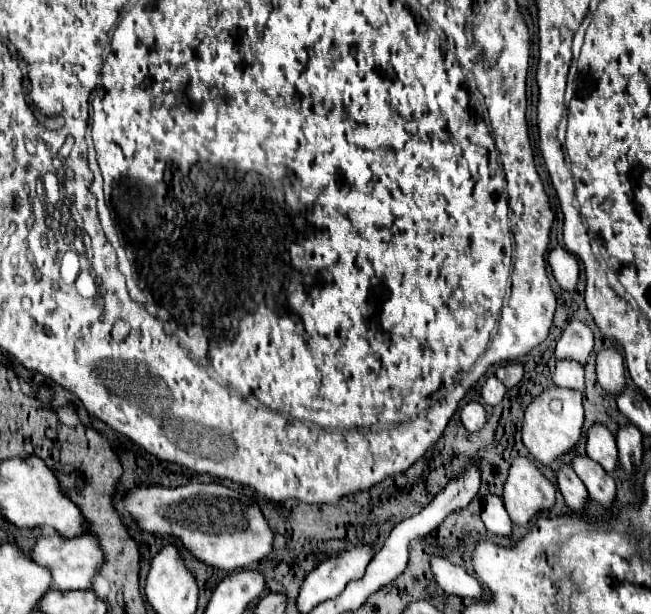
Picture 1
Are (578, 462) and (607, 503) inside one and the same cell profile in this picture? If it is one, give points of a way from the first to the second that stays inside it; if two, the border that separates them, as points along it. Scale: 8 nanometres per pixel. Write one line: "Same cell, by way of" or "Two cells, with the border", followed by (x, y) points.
Same cell, by way of (603, 499)

